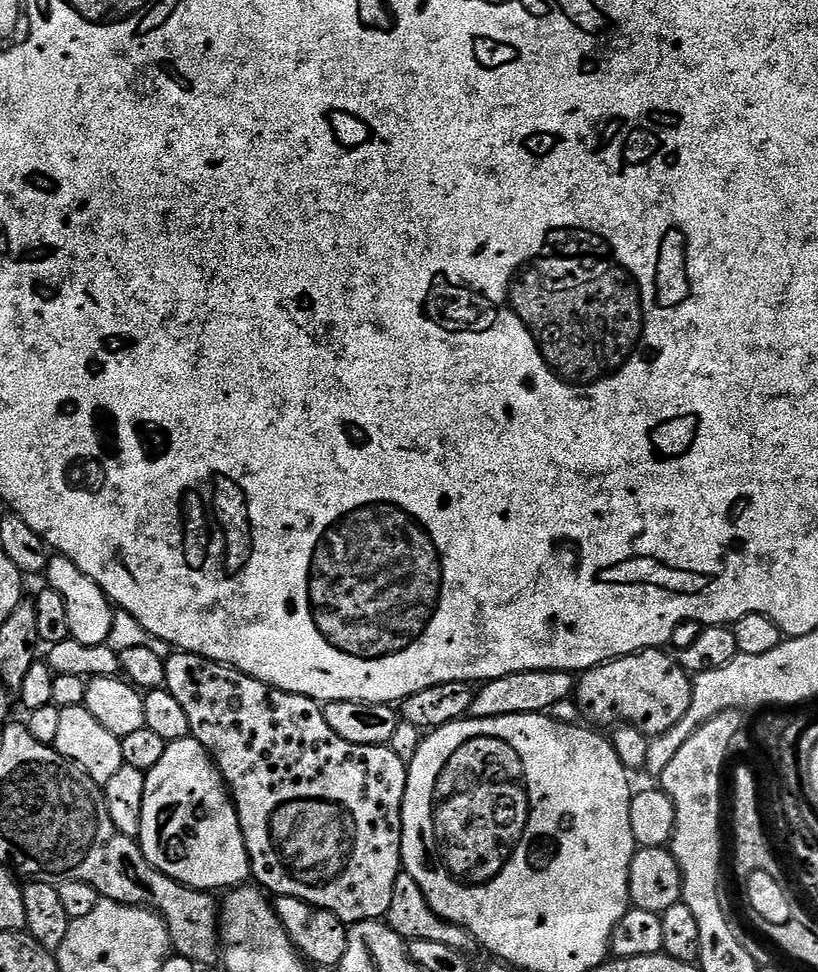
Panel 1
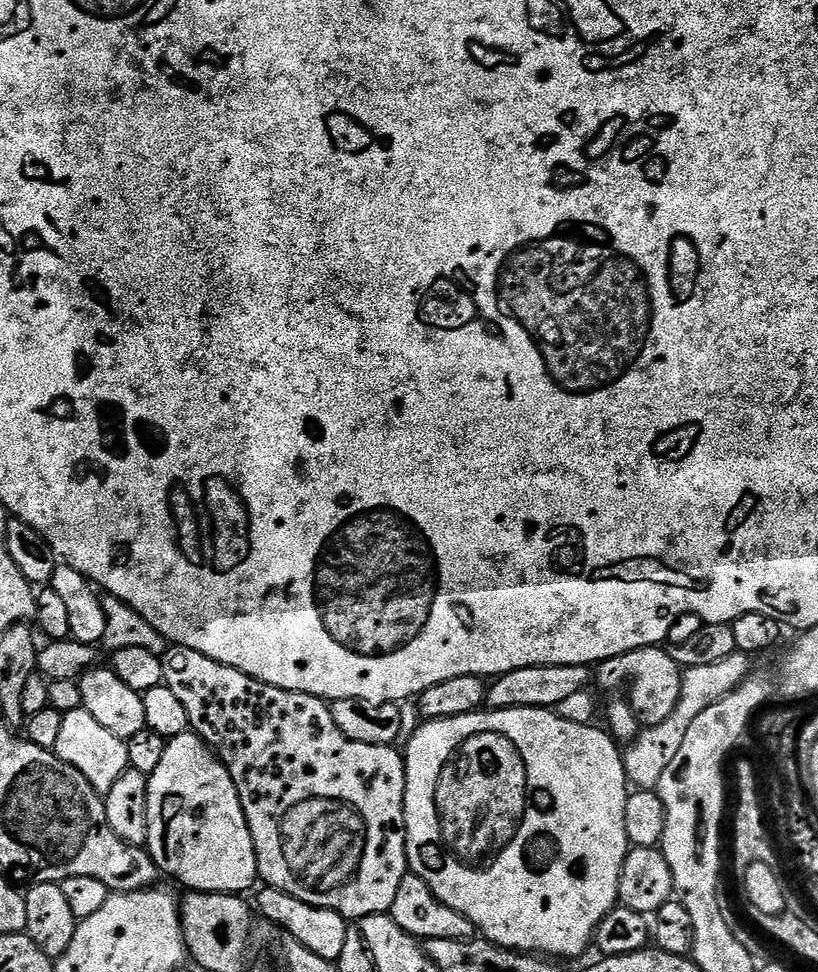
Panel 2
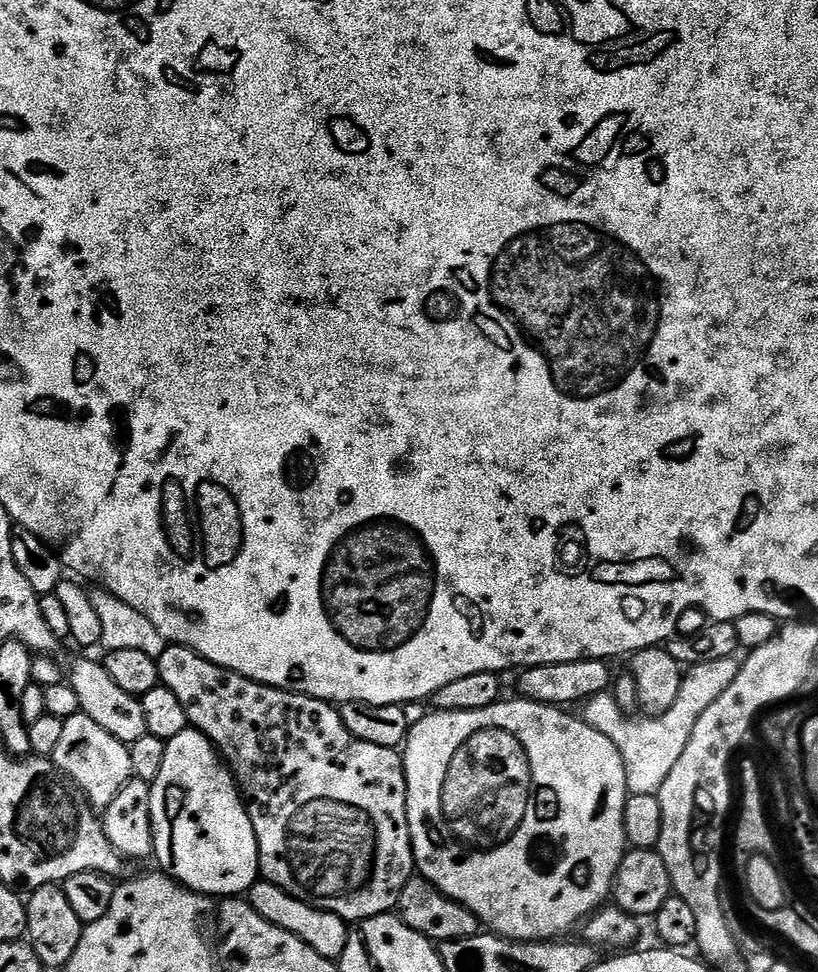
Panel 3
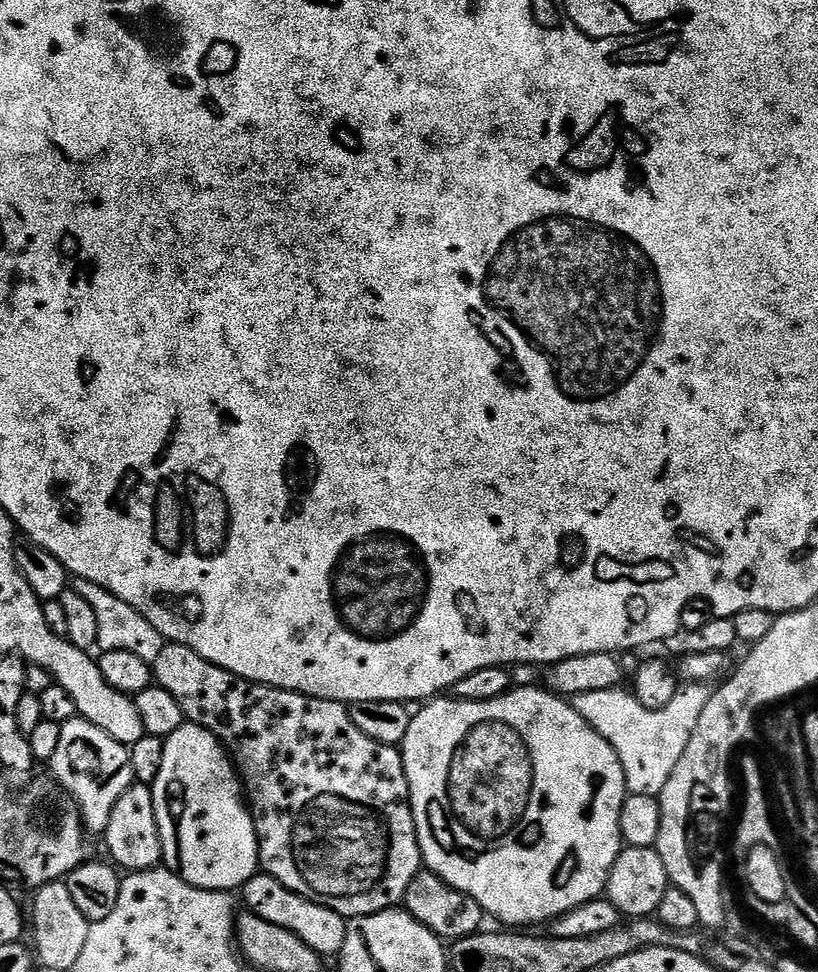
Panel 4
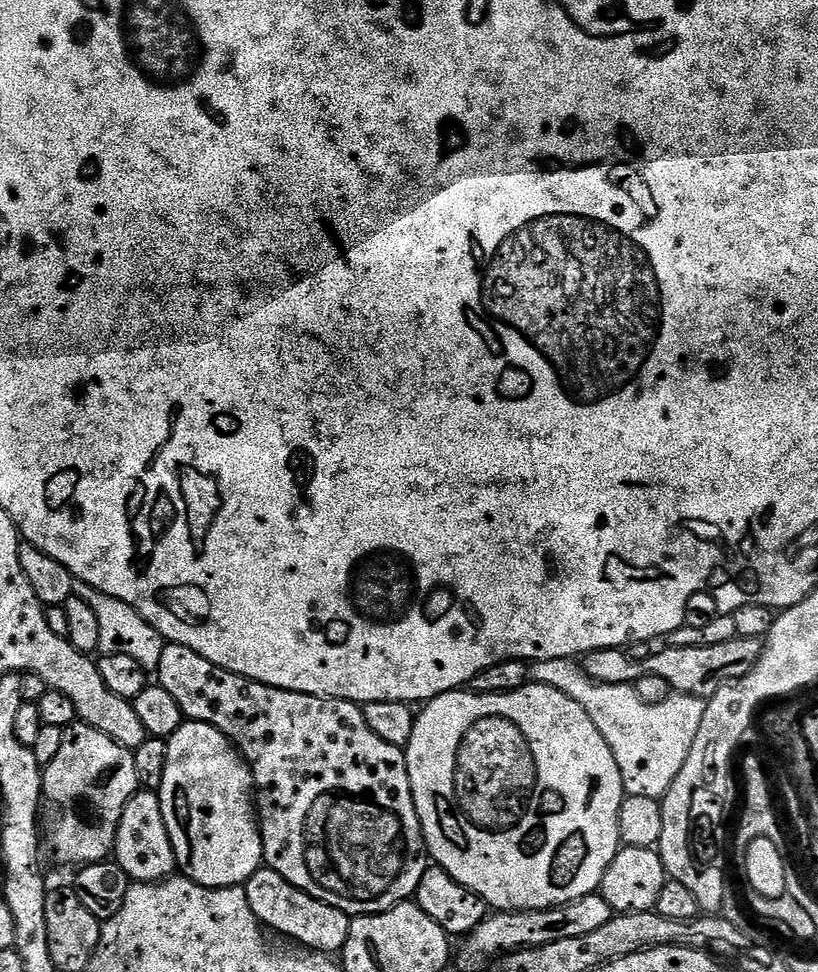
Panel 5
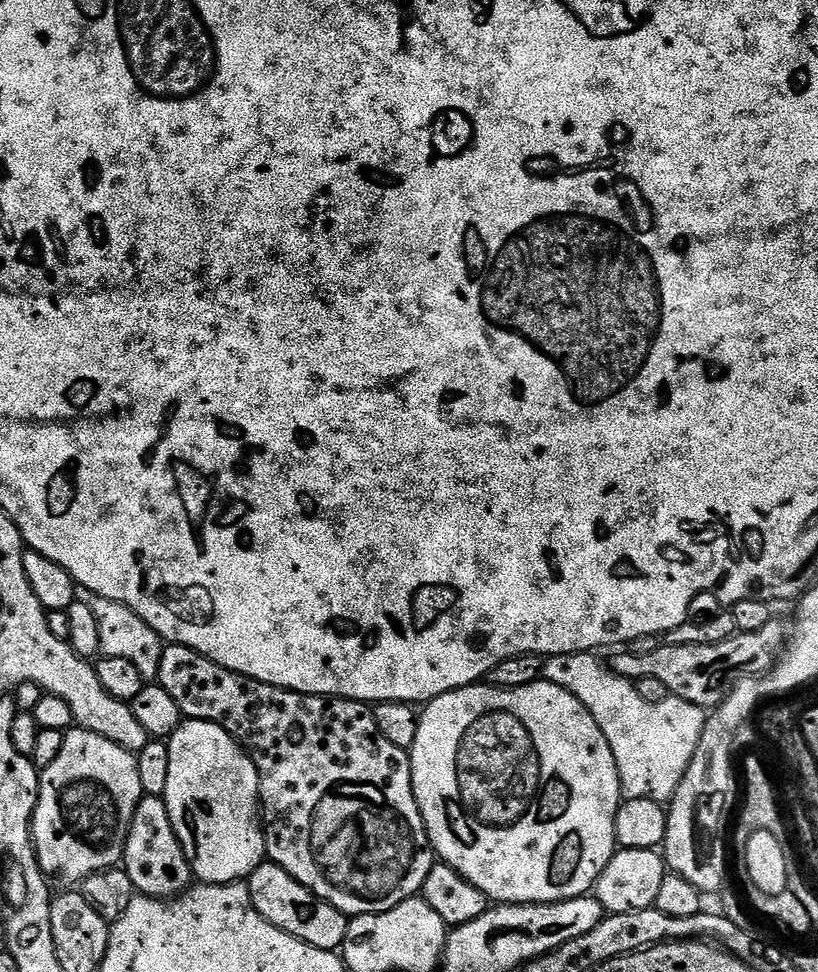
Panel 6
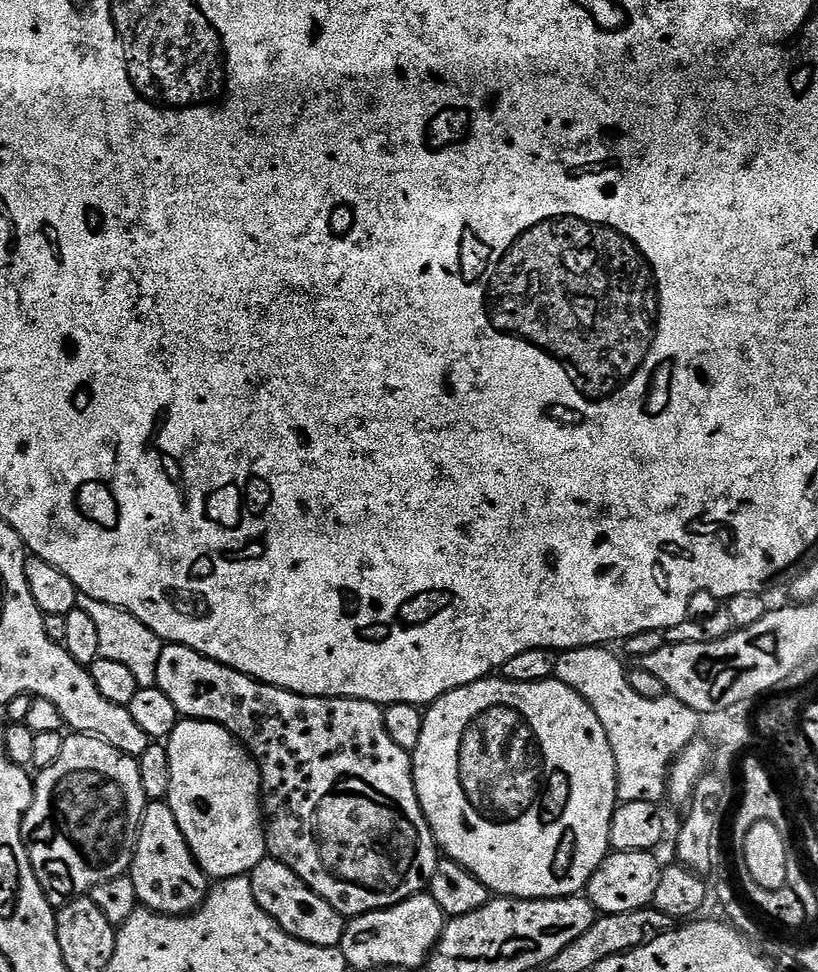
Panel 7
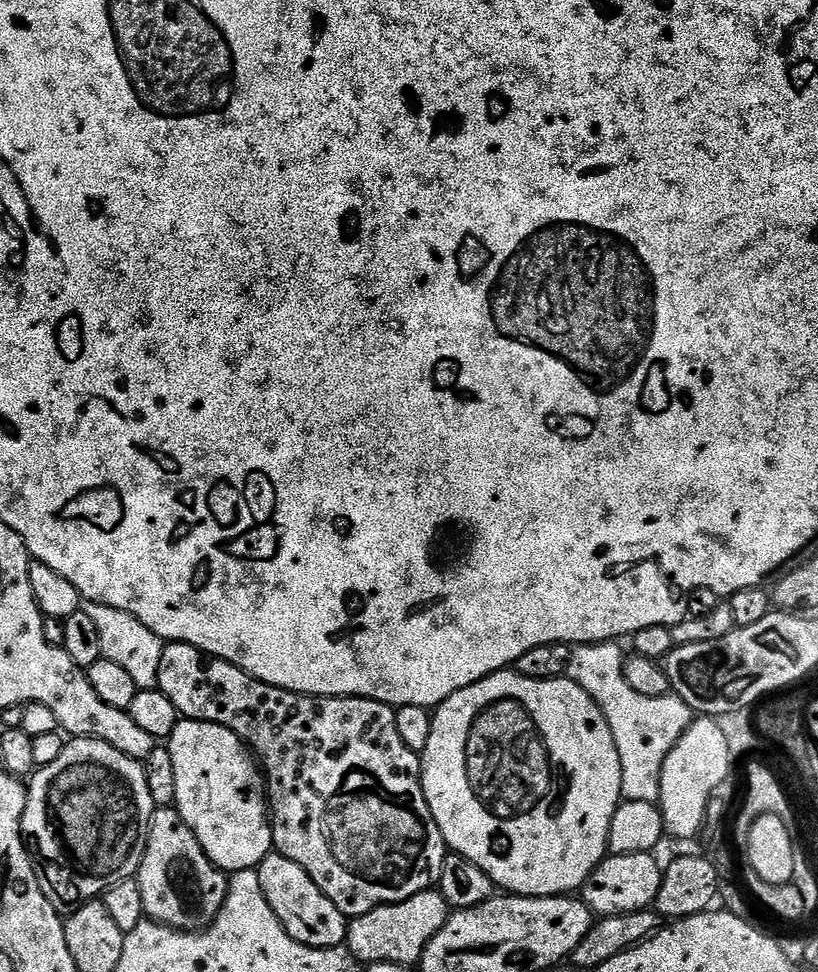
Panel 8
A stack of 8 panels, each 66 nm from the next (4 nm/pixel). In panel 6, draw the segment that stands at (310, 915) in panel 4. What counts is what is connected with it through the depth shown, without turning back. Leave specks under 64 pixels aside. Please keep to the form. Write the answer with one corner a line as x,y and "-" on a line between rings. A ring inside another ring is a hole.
271,862
259,864
246,877
246,883
250,890
250,902
254,902
254,910
258,910
258,914
262,914
266,922
278,926
278,930
286,930
286,934
310,946
318,946
327,952
343,949
349,917
327,904
325,900
317,898
310,890
306,890
306,886
286,874
282,866

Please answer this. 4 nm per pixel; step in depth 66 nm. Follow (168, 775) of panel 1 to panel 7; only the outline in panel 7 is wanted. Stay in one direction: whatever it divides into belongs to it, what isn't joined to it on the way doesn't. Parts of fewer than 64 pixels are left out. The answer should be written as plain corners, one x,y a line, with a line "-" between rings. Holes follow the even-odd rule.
181,719
166,741
170,754
170,790
166,803
178,818
178,830
186,838
198,866
213,881
247,876
266,859
266,820
262,815
260,767
248,749
222,726
205,720

